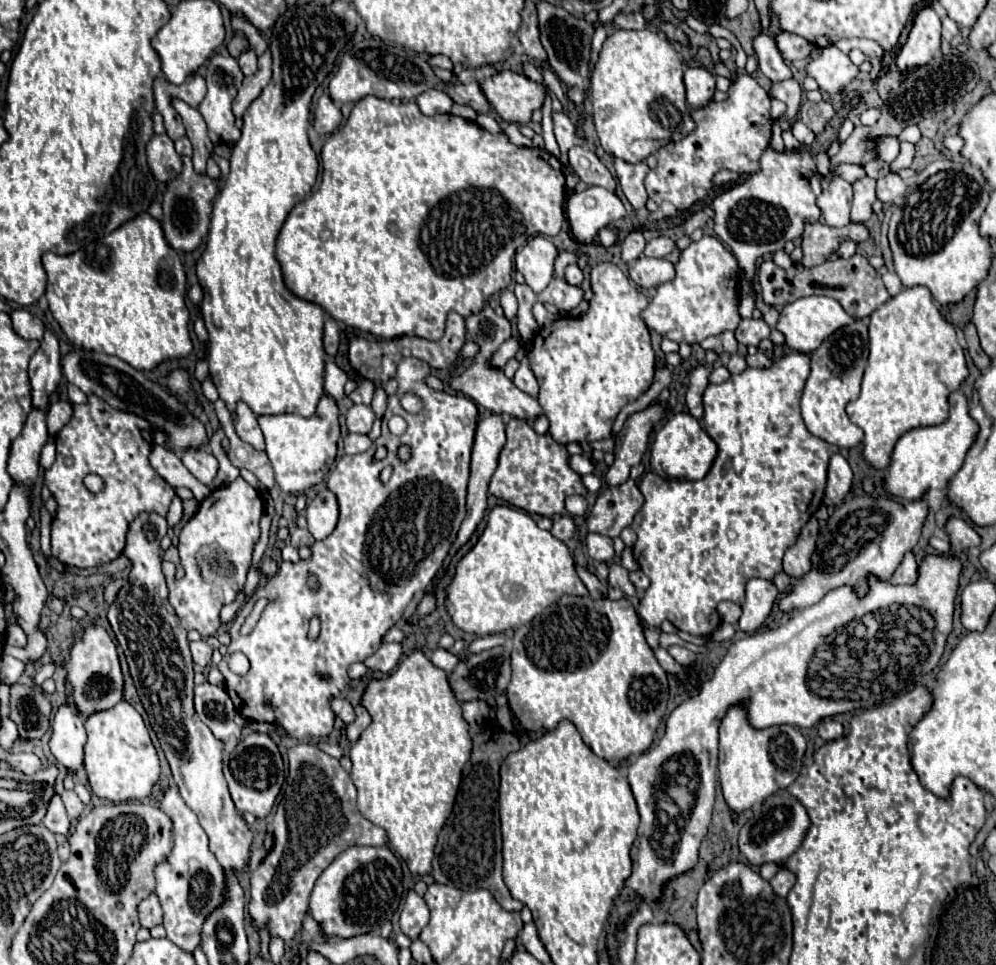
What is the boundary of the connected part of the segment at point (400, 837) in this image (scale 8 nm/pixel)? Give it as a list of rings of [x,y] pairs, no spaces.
[[[413,651],[387,677],[373,681],[361,701],[371,713],[371,725],[351,745],[349,759],[353,763],[351,781],[357,787],[357,809],[373,825],[383,827],[391,849],[407,863],[413,875],[425,877],[431,873],[437,835],[443,829],[461,783],[461,769],[471,755],[469,725],[461,715],[447,675],[435,667],[421,651]]]

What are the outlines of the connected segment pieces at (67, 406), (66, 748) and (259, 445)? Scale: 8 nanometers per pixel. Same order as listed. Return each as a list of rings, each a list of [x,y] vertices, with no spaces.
[[[57,401],[51,405],[49,415],[47,415],[47,429],[51,437],[61,431],[61,427],[69,421],[71,413],[73,413],[73,405],[69,401]]]
[[[71,705],[59,707],[53,719],[51,753],[67,771],[81,773],[83,771],[83,747],[85,747],[83,719],[75,713]]]
[[[245,403],[237,405],[235,431],[237,431],[237,435],[239,435],[241,441],[253,445],[257,451],[265,451],[265,441],[263,441],[261,429],[259,429],[257,417],[255,417],[255,413]]]

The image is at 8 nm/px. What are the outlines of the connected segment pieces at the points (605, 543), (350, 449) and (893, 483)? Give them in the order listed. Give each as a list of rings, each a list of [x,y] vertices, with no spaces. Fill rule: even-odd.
[[[597,533],[587,535],[587,551],[595,561],[603,561],[603,563],[611,563],[615,557],[613,539],[605,535],[597,535]]]
[[[347,435],[345,437],[345,453],[365,453],[371,447],[371,439],[367,435]]]
[[[959,391],[949,395],[949,421],[935,427],[919,427],[907,431],[895,445],[891,465],[887,469],[885,487],[889,493],[915,501],[921,499],[929,489],[941,489],[949,483],[949,479],[961,469],[967,451],[973,447],[979,425],[969,415],[967,397]]]

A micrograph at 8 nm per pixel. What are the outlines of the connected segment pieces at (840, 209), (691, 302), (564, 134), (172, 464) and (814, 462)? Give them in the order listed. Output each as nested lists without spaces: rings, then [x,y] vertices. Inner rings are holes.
[[[831,177],[823,189],[823,193],[817,197],[817,207],[821,209],[825,223],[831,227],[843,227],[851,223],[849,211],[853,201],[853,189],[851,183],[847,183],[841,177]]]
[[[703,235],[701,241],[691,243],[677,261],[677,275],[673,281],[657,287],[655,297],[641,311],[641,319],[661,337],[675,343],[701,343],[711,335],[735,331],[739,315],[739,265],[729,247],[715,235]]]
[[[551,113],[551,119],[553,119],[553,133],[555,133],[555,139],[557,139],[559,149],[561,149],[559,159],[565,165],[567,151],[575,145],[585,145],[585,139],[579,139],[575,135],[575,123],[565,113]]]
[[[153,443],[151,453],[149,453],[149,463],[175,489],[177,487],[191,489],[193,497],[197,497],[197,501],[203,501],[205,497],[209,497],[211,489],[203,483],[197,483],[197,479],[193,479],[193,475],[189,475],[189,471],[185,471],[185,465],[181,463],[181,459],[173,451],[165,449],[163,445]]]
[[[793,351],[773,361],[773,367],[769,369],[747,367],[743,373],[731,375],[725,383],[709,383],[703,393],[705,415],[701,425],[717,443],[719,453],[707,477],[701,481],[677,481],[645,473],[639,481],[645,503],[635,515],[631,529],[637,535],[633,555],[641,571],[651,579],[651,585],[639,603],[639,615],[647,627],[659,627],[669,619],[679,631],[699,637],[709,635],[721,623],[715,609],[717,603],[731,601],[743,605],[745,583],[751,577],[771,581],[775,573],[783,569],[783,553],[795,543],[797,531],[801,531],[809,517],[821,507],[827,465],[831,455],[839,451],[831,443],[811,435],[801,419],[799,401],[807,377],[809,355]]]

